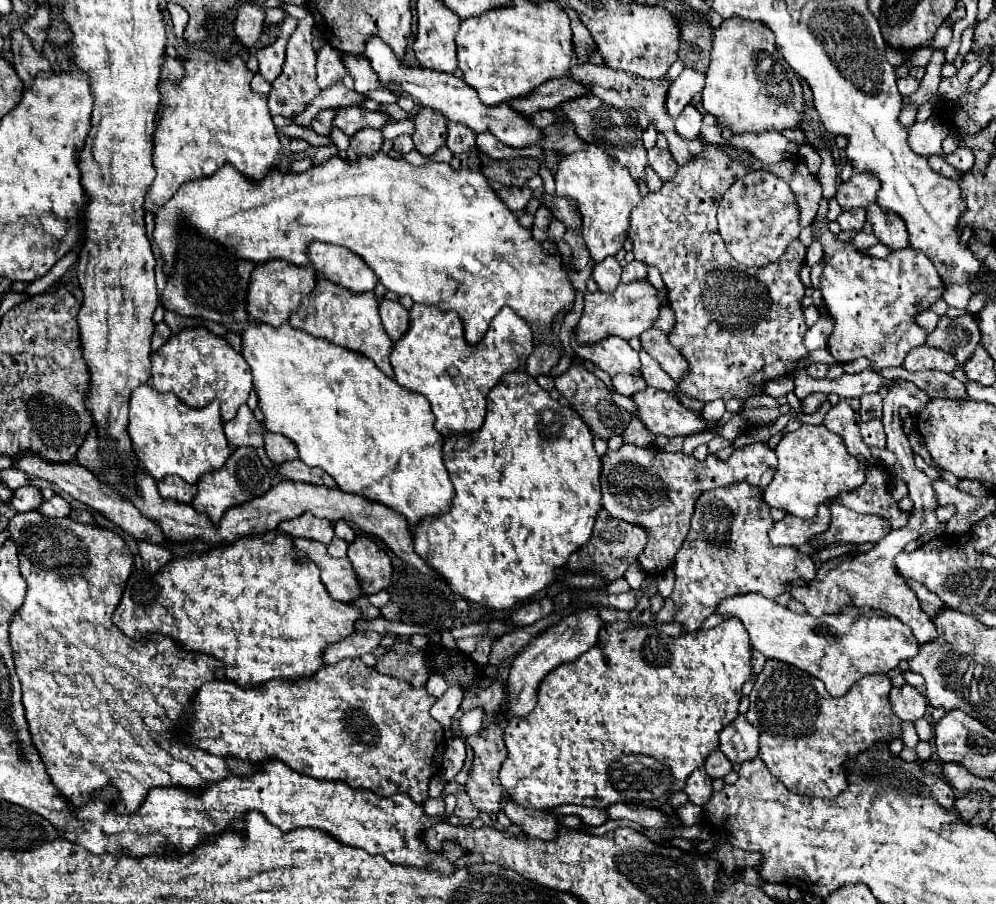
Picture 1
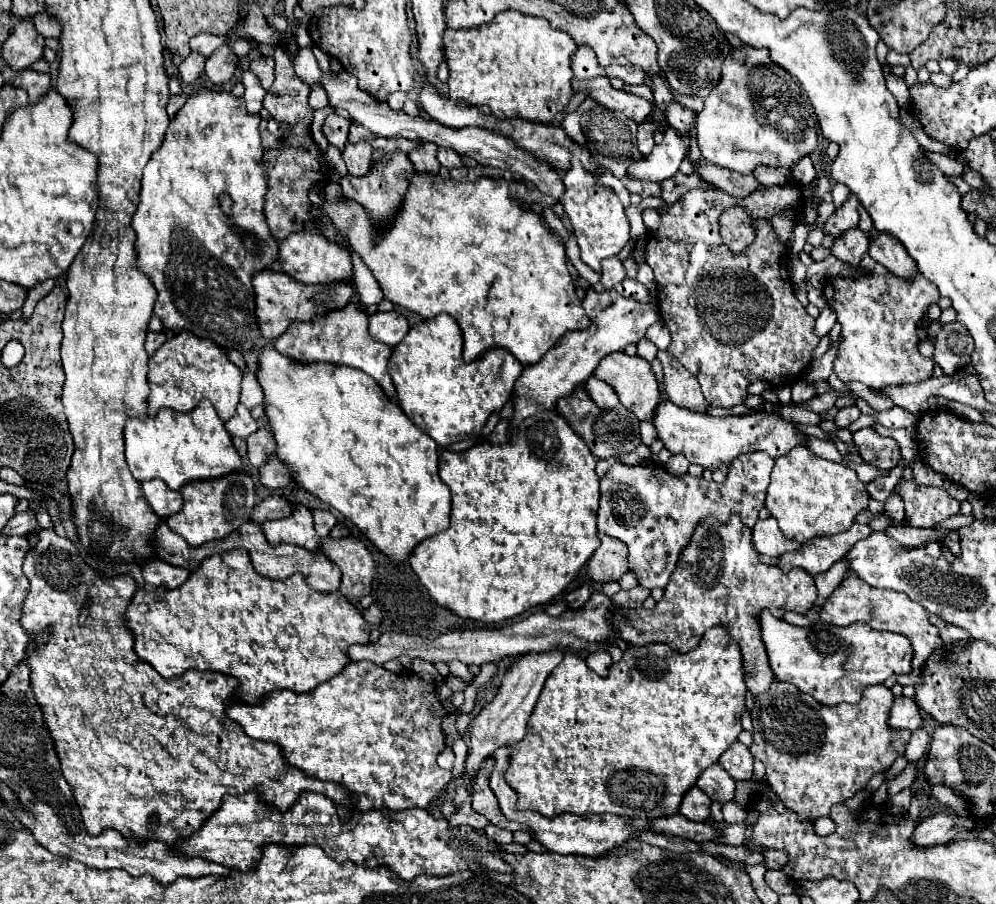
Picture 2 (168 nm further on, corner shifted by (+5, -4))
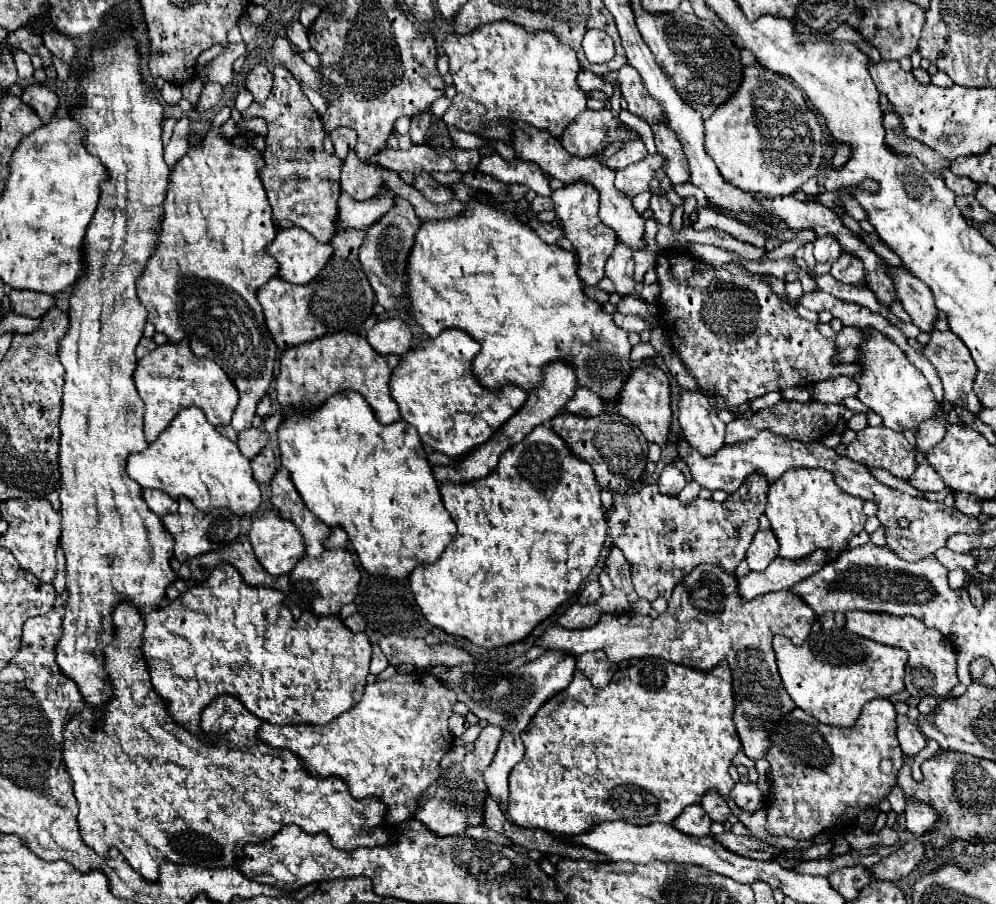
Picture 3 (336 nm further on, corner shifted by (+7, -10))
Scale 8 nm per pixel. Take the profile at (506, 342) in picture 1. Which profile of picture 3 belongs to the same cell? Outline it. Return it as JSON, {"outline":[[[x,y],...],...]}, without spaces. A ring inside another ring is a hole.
{"outline":[[[443,329],[441,335],[429,337],[407,351],[389,381],[401,419],[417,429],[425,445],[447,457],[457,457],[483,445],[527,399],[527,391],[521,387],[505,385],[493,393],[477,381],[471,363],[480,350],[479,343],[464,331]]]}

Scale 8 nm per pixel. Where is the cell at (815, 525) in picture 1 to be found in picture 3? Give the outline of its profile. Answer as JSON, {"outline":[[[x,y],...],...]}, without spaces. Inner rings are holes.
{"outline":[[[767,529],[767,531],[755,533],[745,559],[751,571],[765,571],[765,567],[777,557],[777,553],[779,553],[779,543],[775,539],[775,533]]]}

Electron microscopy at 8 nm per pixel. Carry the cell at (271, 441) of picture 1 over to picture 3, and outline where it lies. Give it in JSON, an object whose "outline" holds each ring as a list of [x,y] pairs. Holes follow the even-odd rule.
{"outline":[[[251,427],[251,429],[245,429],[245,431],[239,433],[237,445],[239,445],[241,453],[251,461],[267,447],[267,437],[265,437],[265,433],[261,429]]]}

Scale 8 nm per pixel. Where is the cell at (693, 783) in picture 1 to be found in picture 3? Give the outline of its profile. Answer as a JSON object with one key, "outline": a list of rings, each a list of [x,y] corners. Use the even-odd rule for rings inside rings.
{"outline":[[[697,803],[697,805],[689,805],[685,807],[685,811],[681,811],[681,815],[673,821],[673,825],[687,835],[695,835],[695,837],[705,837],[709,835],[709,827],[711,827],[711,819],[705,813],[705,809]]]}

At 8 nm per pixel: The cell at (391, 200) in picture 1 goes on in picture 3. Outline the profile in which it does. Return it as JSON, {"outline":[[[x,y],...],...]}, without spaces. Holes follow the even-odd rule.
{"outline":[[[475,195],[459,215],[441,221],[425,219],[421,223],[407,257],[405,299],[409,303],[407,313],[427,335],[437,337],[441,329],[457,327],[481,345],[481,351],[473,359],[473,373],[481,385],[491,391],[501,389],[505,383],[513,383],[525,391],[533,389],[541,381],[541,367],[547,361],[563,357],[577,369],[579,385],[597,391],[609,407],[613,407],[625,375],[633,369],[627,333],[613,323],[611,315],[607,315],[597,301],[585,297],[581,279],[577,277],[575,255],[559,245],[541,241],[517,215],[501,211]]]}

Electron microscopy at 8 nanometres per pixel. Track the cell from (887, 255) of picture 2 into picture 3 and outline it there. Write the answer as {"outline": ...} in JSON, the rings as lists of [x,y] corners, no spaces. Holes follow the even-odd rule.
{"outline":[[[887,267],[889,277],[895,283],[895,291],[899,301],[903,303],[903,309],[911,315],[913,323],[921,327],[921,331],[933,331],[933,321],[937,315],[933,295],[921,279],[917,279],[911,271],[905,267]]]}

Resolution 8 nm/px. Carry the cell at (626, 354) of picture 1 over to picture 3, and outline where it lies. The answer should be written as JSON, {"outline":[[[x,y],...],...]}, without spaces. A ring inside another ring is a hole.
{"outline":[[[637,367],[627,375],[627,379],[619,391],[619,397],[615,403],[615,413],[623,415],[635,427],[639,427],[647,441],[663,445],[667,441],[667,433],[669,433],[669,425],[671,425],[671,407],[669,405],[671,405],[669,375],[665,371],[661,371],[659,367]]]}

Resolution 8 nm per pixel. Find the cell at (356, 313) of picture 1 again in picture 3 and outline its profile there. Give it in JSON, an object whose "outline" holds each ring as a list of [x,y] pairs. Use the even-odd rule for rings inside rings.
{"outline":[[[337,331],[285,349],[279,359],[279,375],[275,379],[275,389],[277,401],[283,407],[295,407],[307,413],[317,409],[329,395],[341,389],[353,389],[365,395],[367,403],[371,403],[381,423],[395,423],[401,419],[401,415],[397,403],[391,399],[389,393],[389,377],[391,367],[387,359],[373,351],[373,347],[363,335]]]}

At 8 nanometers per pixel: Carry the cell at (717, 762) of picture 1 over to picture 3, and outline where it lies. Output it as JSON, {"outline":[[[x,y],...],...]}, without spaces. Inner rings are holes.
{"outline":[[[707,791],[705,799],[701,799],[701,805],[713,821],[725,823],[731,817],[731,809],[727,805],[727,799],[721,797],[717,791]]]}

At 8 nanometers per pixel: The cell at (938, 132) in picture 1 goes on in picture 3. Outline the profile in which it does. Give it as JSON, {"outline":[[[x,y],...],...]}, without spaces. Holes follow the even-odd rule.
{"outline":[[[945,169],[941,173],[945,177],[945,183],[951,191],[955,191],[957,195],[973,195],[977,189],[977,183],[973,183],[969,177],[957,177],[951,173],[951,169]]]}

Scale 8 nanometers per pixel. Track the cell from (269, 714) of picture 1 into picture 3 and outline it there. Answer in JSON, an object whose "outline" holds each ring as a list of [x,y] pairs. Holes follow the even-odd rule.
{"outline":[[[395,673],[391,679],[367,683],[361,701],[327,725],[271,725],[265,721],[257,731],[257,739],[269,747],[293,751],[303,761],[303,765],[307,765],[307,773],[311,777],[341,777],[355,799],[379,799],[387,807],[385,823],[397,825],[413,817],[421,795],[433,781],[439,779],[439,761],[453,745],[453,735],[447,729],[447,719],[453,715],[455,703],[457,695],[445,689],[441,681],[431,673]]]}

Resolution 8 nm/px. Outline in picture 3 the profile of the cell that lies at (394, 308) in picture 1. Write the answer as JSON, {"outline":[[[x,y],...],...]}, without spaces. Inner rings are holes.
{"outline":[[[385,319],[367,331],[367,341],[381,355],[403,355],[411,347],[411,331],[401,319]]]}

